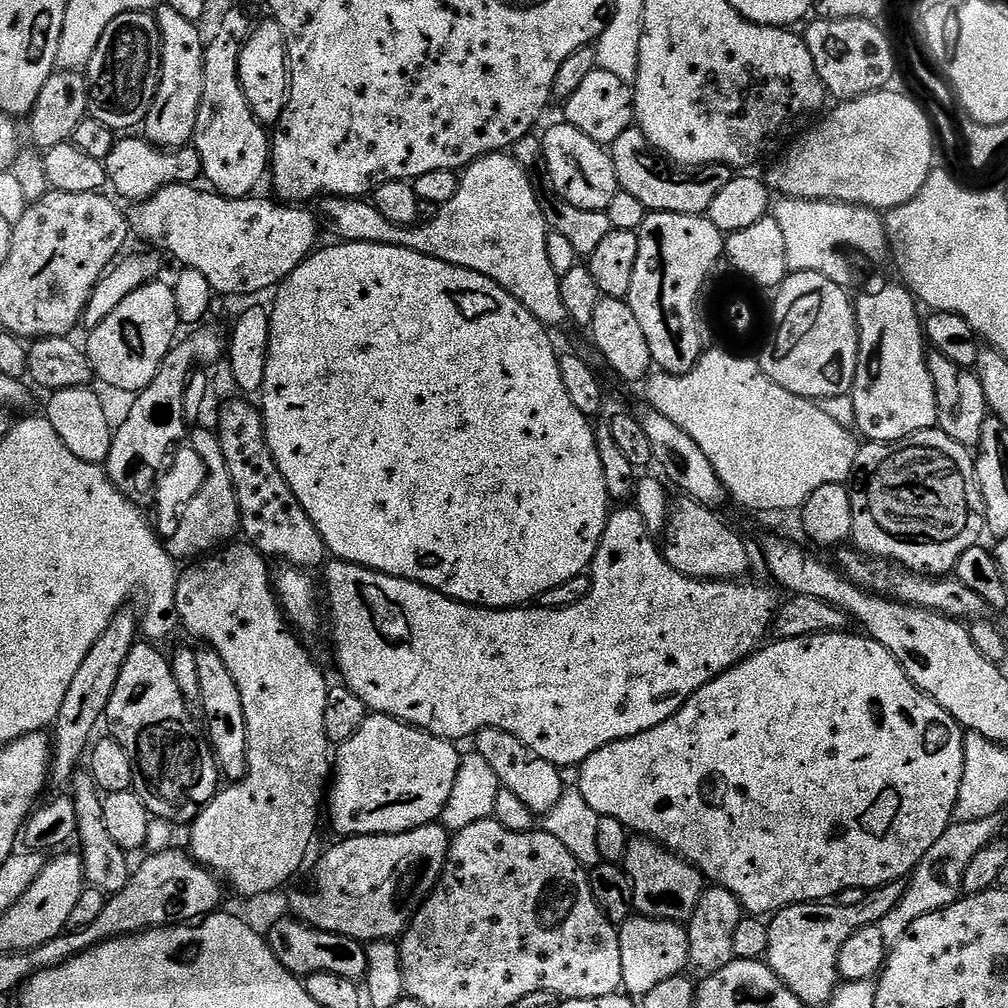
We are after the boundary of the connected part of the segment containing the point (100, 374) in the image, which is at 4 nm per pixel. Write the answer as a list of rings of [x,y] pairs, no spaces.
[[[153,282],[134,290],[97,328],[87,333],[88,361],[97,381],[109,384],[116,392],[141,392],[162,366],[166,354],[177,343],[176,331],[182,328],[178,318],[178,306],[174,306],[172,284]]]

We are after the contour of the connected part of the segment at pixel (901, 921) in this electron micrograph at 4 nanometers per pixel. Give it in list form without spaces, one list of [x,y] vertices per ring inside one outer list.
[[[991,816],[982,818],[978,822],[955,821],[948,825],[945,834],[942,834],[930,850],[920,859],[919,863],[912,870],[907,881],[905,892],[901,902],[886,914],[879,922],[882,930],[882,938],[888,945],[898,943],[902,934],[926,914],[937,912],[938,909],[945,908],[948,904],[961,897],[967,866],[978,850],[982,850],[986,845],[993,843],[993,840],[1001,826],[1003,817]]]

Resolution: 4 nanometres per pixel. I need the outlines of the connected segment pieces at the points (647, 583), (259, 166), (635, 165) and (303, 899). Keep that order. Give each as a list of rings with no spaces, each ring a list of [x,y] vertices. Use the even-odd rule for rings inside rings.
[[[620,506],[620,507],[617,507],[617,508],[620,508],[620,509],[618,509],[618,510],[617,510],[617,512],[616,512],[616,509],[615,509],[615,511],[613,511],[613,512],[612,512],[612,513],[611,513],[611,515],[609,515],[609,517],[608,517],[608,525],[607,525],[607,526],[606,526],[606,530],[605,530],[605,531],[604,531],[604,533],[603,533],[603,534],[602,534],[602,542],[598,542],[598,550],[597,550],[597,551],[596,551],[596,556],[595,556],[595,557],[594,557],[594,559],[593,559],[593,560],[592,560],[592,562],[591,562],[591,565],[590,565],[590,575],[591,575],[591,577],[592,577],[592,589],[590,589],[590,591],[588,591],[588,592],[587,592],[587,593],[586,593],[586,595],[585,595],[585,596],[584,596],[584,597],[583,597],[583,598],[581,598],[581,600],[580,600],[580,601],[578,601],[578,603],[576,603],[576,604],[575,604],[575,605],[574,605],[574,606],[566,606],[566,607],[565,607],[565,608],[541,608],[541,607],[539,607],[539,606],[521,606],[521,607],[519,607],[519,608],[475,608],[475,607],[474,607],[474,606],[473,606],[473,604],[463,604],[463,603],[462,603],[462,602],[461,602],[461,600],[452,600],[452,599],[451,599],[451,598],[450,598],[450,597],[449,597],[449,596],[444,596],[444,595],[442,595],[442,593],[441,593],[441,592],[436,592],[436,591],[434,591],[434,590],[433,590],[433,589],[432,589],[432,588],[427,588],[427,587],[426,587],[426,586],[422,586],[422,585],[421,585],[421,584],[415,584],[415,583],[414,583],[414,582],[410,582],[410,581],[409,581],[409,580],[403,580],[403,579],[402,579],[402,578],[398,578],[398,577],[397,577],[397,576],[387,576],[387,575],[386,575],[386,574],[382,574],[382,573],[381,573],[381,572],[375,572],[375,571],[374,571],[374,569],[373,569],[373,568],[363,568],[363,567],[362,567],[362,566],[358,566],[358,565],[357,565],[357,564],[348,564],[348,563],[346,563],[346,562],[345,562],[345,561],[344,561],[344,560],[337,560],[337,559],[333,559],[333,560],[332,560],[332,561],[331,561],[331,563],[332,563],[332,565],[330,565],[330,564],[331,564],[331,563],[329,563],[329,564],[328,564],[328,565],[327,565],[327,567],[325,567],[325,568],[324,568],[324,569],[323,569],[323,572],[324,572],[324,571],[325,571],[325,572],[324,572],[324,584],[325,584],[325,586],[326,586],[326,587],[328,587],[328,604],[327,604],[327,600],[326,600],[326,608],[327,608],[327,611],[328,611],[328,608],[329,608],[329,610],[330,610],[330,611],[332,611],[332,644],[333,644],[333,646],[334,646],[334,647],[336,647],[336,668],[337,668],[337,670],[338,670],[338,671],[340,671],[340,676],[341,676],[341,678],[342,678],[342,679],[344,679],[344,680],[341,680],[341,681],[342,681],[342,684],[343,684],[343,687],[346,687],[346,688],[349,688],[349,689],[350,689],[350,690],[354,690],[354,694],[358,694],[358,698],[362,698],[362,702],[366,702],[366,706],[367,706],[367,707],[368,707],[368,709],[370,709],[370,710],[371,710],[371,711],[372,711],[372,712],[373,712],[373,713],[376,713],[376,714],[379,714],[379,715],[381,715],[381,716],[395,716],[395,717],[396,717],[396,719],[397,719],[397,720],[400,720],[400,721],[402,721],[402,722],[403,722],[403,724],[413,724],[413,725],[414,725],[414,726],[415,726],[415,728],[421,728],[421,730],[423,730],[423,732],[429,732],[429,733],[430,733],[430,734],[434,734],[434,735],[435,735],[435,736],[440,736],[440,737],[442,737],[442,738],[443,738],[443,739],[444,739],[444,740],[451,740],[451,741],[453,741],[453,742],[461,742],[461,741],[460,741],[460,740],[464,740],[464,739],[466,739],[466,738],[467,738],[467,736],[468,736],[468,739],[469,739],[469,738],[472,738],[472,737],[475,737],[475,735],[476,735],[476,733],[477,733],[477,732],[480,732],[480,731],[481,731],[481,730],[482,730],[482,729],[483,729],[483,728],[497,728],[497,729],[498,729],[498,730],[506,730],[506,734],[514,734],[514,738],[518,738],[518,742],[522,742],[522,743],[523,743],[523,744],[525,744],[525,746],[526,746],[526,747],[527,747],[527,748],[529,748],[529,749],[530,749],[530,750],[534,750],[534,754],[538,754],[538,758],[546,758],[546,762],[550,762],[550,763],[551,763],[551,764],[554,764],[554,765],[556,765],[556,767],[557,767],[557,768],[559,768],[559,769],[561,769],[561,770],[568,770],[568,767],[570,767],[570,766],[571,766],[571,764],[573,764],[573,766],[579,766],[579,765],[581,765],[581,764],[583,764],[583,763],[584,763],[584,760],[585,760],[585,759],[586,759],[586,758],[590,758],[590,754],[594,754],[594,750],[598,750],[598,749],[599,749],[599,748],[601,748],[601,747],[602,747],[602,746],[606,746],[606,745],[607,745],[607,744],[609,744],[609,743],[610,743],[610,742],[618,742],[618,741],[619,741],[619,740],[625,740],[625,739],[626,739],[626,738],[630,738],[630,737],[631,737],[631,736],[633,736],[633,735],[634,735],[634,734],[642,734],[642,733],[643,733],[643,732],[645,732],[645,731],[646,731],[646,730],[650,730],[650,729],[651,729],[651,728],[653,728],[653,727],[654,727],[654,726],[658,726],[658,725],[659,725],[659,724],[661,724],[661,723],[662,723],[662,722],[666,722],[666,718],[670,718],[670,717],[671,717],[671,716],[673,716],[673,714],[675,714],[675,712],[677,712],[677,710],[678,710],[678,709],[679,709],[679,708],[681,708],[681,706],[682,706],[682,705],[684,705],[684,704],[685,704],[685,702],[686,702],[686,701],[687,701],[687,700],[688,700],[688,699],[689,699],[689,698],[690,698],[690,697],[691,697],[691,696],[693,696],[693,694],[694,694],[694,693],[696,693],[696,692],[697,692],[697,690],[699,690],[699,688],[701,688],[701,687],[702,687],[702,686],[706,686],[706,685],[707,685],[707,684],[708,684],[708,683],[710,683],[710,682],[711,682],[711,681],[712,681],[712,679],[714,679],[714,677],[715,677],[715,676],[720,676],[720,675],[722,675],[722,673],[723,673],[723,672],[725,672],[725,671],[726,671],[726,670],[730,670],[730,669],[731,669],[731,668],[732,668],[732,667],[733,667],[733,666],[734,666],[734,665],[735,665],[735,664],[740,664],[740,663],[742,663],[742,662],[743,662],[743,661],[744,661],[744,660],[745,660],[745,659],[746,659],[746,658],[747,658],[747,656],[751,656],[751,655],[752,655],[752,653],[753,653],[753,652],[755,652],[755,651],[756,651],[756,649],[757,649],[757,648],[759,648],[759,647],[761,647],[761,645],[763,645],[763,644],[764,644],[764,643],[765,643],[765,640],[766,640],[766,637],[764,637],[764,635],[766,635],[766,634],[767,634],[767,632],[770,632],[770,629],[771,629],[771,628],[772,628],[772,627],[773,627],[773,624],[774,624],[774,617],[775,617],[775,614],[776,614],[776,609],[777,609],[777,607],[778,607],[778,599],[777,599],[777,600],[776,600],[776,596],[775,596],[775,594],[774,594],[774,593],[772,593],[772,592],[771,592],[771,590],[770,590],[770,589],[768,589],[768,588],[763,588],[763,586],[762,586],[762,585],[760,585],[760,584],[740,584],[740,583],[744,583],[744,582],[737,582],[737,581],[736,581],[736,580],[735,580],[735,579],[730,579],[730,580],[695,580],[695,579],[694,579],[694,578],[690,578],[690,577],[689,577],[689,576],[687,576],[687,575],[686,575],[686,574],[682,574],[682,573],[681,573],[681,572],[680,572],[680,571],[679,571],[679,570],[678,570],[678,569],[677,569],[677,568],[671,568],[671,567],[670,567],[670,565],[669,565],[669,564],[668,564],[668,563],[667,563],[667,562],[666,562],[666,558],[665,558],[665,557],[664,557],[664,553],[663,553],[663,551],[662,551],[662,548],[661,548],[661,545],[660,545],[660,544],[659,544],[659,543],[657,543],[657,541],[656,541],[656,544],[655,544],[655,542],[654,542],[654,541],[652,541],[652,540],[655,540],[655,539],[654,539],[654,536],[653,536],[653,533],[651,533],[651,532],[649,532],[649,531],[648,531],[648,527],[646,527],[646,526],[645,526],[645,525],[644,525],[644,519],[643,519],[643,518],[642,518],[642,514],[641,514],[641,513],[640,513],[640,511],[638,511],[638,509],[636,509],[636,507],[634,507],[634,506]]]
[[[233,6],[229,13],[218,28],[218,34],[215,35],[215,39],[206,44],[204,50],[204,77],[202,78],[202,102],[198,106],[198,118],[196,119],[196,125],[194,126],[194,134],[190,141],[191,147],[195,148],[198,158],[202,162],[202,176],[206,181],[209,180],[211,187],[215,191],[219,192],[221,196],[228,196],[231,200],[242,200],[253,195],[252,192],[260,184],[260,179],[267,177],[270,172],[270,136],[266,131],[264,125],[260,124],[258,118],[254,116],[254,112],[250,108],[249,102],[246,100],[246,96],[242,90],[242,82],[239,81],[239,56],[242,54],[244,43],[247,42],[248,36],[251,35],[254,27],[254,20],[251,20],[246,13],[240,9],[240,6]]]
[[[636,126],[627,128],[610,145],[610,155],[619,191],[634,194],[634,198],[638,198],[638,202],[642,202],[648,212],[673,212],[691,216],[707,213],[710,202],[714,202],[722,186],[726,186],[726,182],[730,182],[734,175],[733,169],[724,164],[704,164],[701,168],[673,166],[657,155]]]
[[[437,822],[427,824],[421,828],[415,828],[409,832],[400,832],[396,836],[350,836],[337,839],[337,841],[337,844],[316,864],[316,885],[313,886],[312,892],[296,892],[293,894],[291,915],[295,919],[310,925],[311,928],[317,928],[323,932],[333,932],[339,936],[348,936],[351,940],[359,940],[361,942],[371,942],[373,940],[395,941],[403,936],[415,912],[427,900],[429,892],[436,891],[444,875],[444,867],[448,861],[449,830],[442,823]]]

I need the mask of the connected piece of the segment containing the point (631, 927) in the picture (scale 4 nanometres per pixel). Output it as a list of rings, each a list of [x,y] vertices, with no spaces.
[[[633,915],[631,920],[619,925],[620,949],[622,950],[622,988],[629,997],[643,998],[665,978],[681,975],[688,966],[688,929],[675,920],[651,920],[649,916]]]

